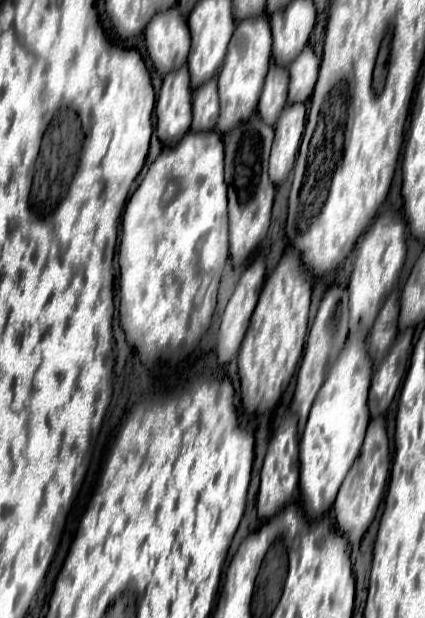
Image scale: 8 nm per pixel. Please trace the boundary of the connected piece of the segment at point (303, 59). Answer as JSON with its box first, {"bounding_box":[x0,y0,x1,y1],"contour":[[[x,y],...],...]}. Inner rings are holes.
{"bounding_box":[289,46,319,104],"contour":[[[307,46],[297,60],[289,66],[289,104],[293,102],[307,102],[313,94],[313,86],[317,84],[319,74],[319,60],[313,50]]]}

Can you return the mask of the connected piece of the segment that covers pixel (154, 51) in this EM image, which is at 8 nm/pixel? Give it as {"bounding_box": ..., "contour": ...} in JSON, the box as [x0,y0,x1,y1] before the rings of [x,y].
{"bounding_box":[145,6,189,76],"contour":[[[177,6],[157,14],[149,22],[145,30],[145,44],[149,58],[161,76],[187,62],[189,26]]]}

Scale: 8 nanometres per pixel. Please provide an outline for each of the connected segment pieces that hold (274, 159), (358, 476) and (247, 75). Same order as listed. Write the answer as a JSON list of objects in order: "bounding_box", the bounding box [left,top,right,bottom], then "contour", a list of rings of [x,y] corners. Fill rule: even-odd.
[{"bounding_box":[269,106,305,186],"contour":[[[287,106],[275,126],[275,142],[269,160],[269,176],[275,186],[281,186],[293,170],[301,138],[305,130],[305,106]]]},{"bounding_box":[333,418,391,546],"contour":[[[373,418],[369,422],[361,454],[355,460],[353,468],[349,470],[349,474],[347,474],[341,490],[339,490],[339,496],[335,500],[335,506],[333,506],[333,522],[347,536],[347,542],[351,546],[361,544],[365,532],[369,530],[371,522],[375,520],[379,504],[381,504],[381,500],[385,496],[389,466],[391,466],[391,460],[389,460],[389,440],[387,440],[385,424],[383,424],[381,418]]]},{"bounding_box":[219,16,271,134],"contour":[[[267,16],[249,18],[245,22],[239,22],[235,28],[235,34],[231,38],[223,68],[219,72],[219,100],[221,100],[221,112],[219,112],[219,130],[225,134],[225,130],[233,130],[237,122],[245,122],[249,114],[257,112],[257,102],[261,98],[261,86],[265,84],[265,74],[269,72],[271,62],[271,24]]]}]

